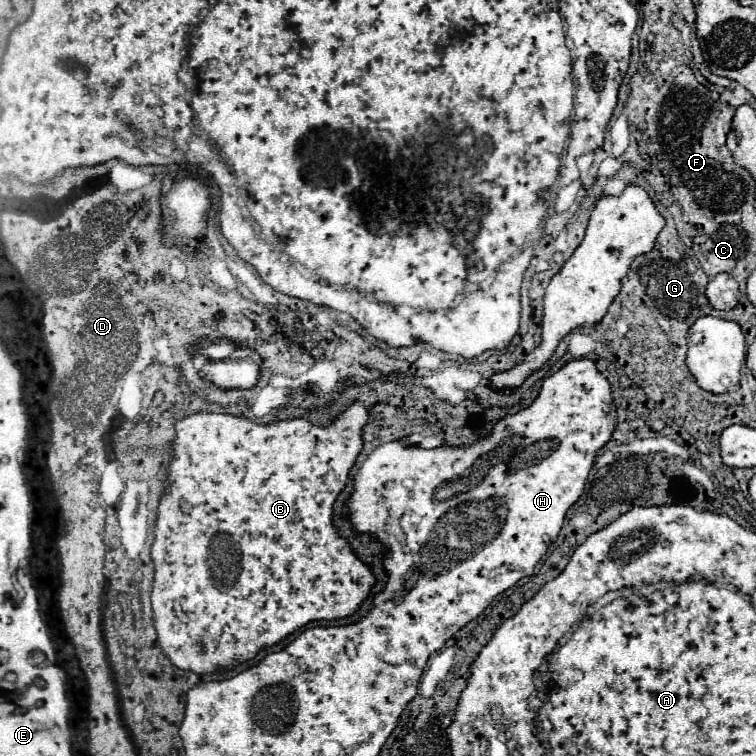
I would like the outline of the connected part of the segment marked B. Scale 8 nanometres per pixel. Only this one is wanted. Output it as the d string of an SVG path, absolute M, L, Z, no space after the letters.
M354 402L334 424L322 428L312 426L308 420L296 418L286 422L276 422L268 426L254 424L250 420L232 414L210 414L200 412L182 418L176 424L176 440L172 442L172 462L168 472L168 492L160 498L158 522L154 528L152 562L156 568L154 588L152 588L152 608L154 608L154 628L158 634L158 644L174 666L182 670L192 670L196 674L214 672L218 668L232 668L236 662L254 658L264 646L274 646L288 634L306 626L314 620L336 620L350 616L370 594L374 586L374 576L368 566L364 566L354 554L350 544L336 534L332 524L332 504L342 492L348 472L362 450L362 426L368 422L368 410L364 404Z

